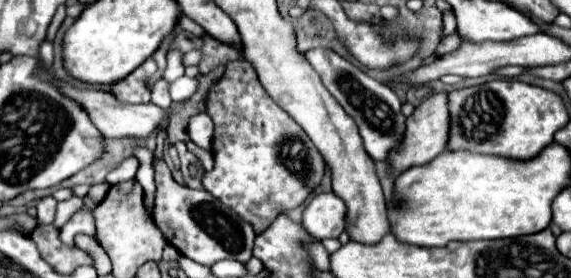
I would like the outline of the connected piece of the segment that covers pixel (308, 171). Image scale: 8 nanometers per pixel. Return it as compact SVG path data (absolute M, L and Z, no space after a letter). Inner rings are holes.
M237 60L226 65L222 77L214 84L207 97L207 115L215 123L213 133L213 157L215 167L203 175L203 187L217 197L221 203L231 207L241 219L253 225L255 233L261 235L285 209L301 205L313 189L319 185L325 173L325 159L317 147L305 135L305 131L281 109L266 93L258 80L253 66L246 60Z

